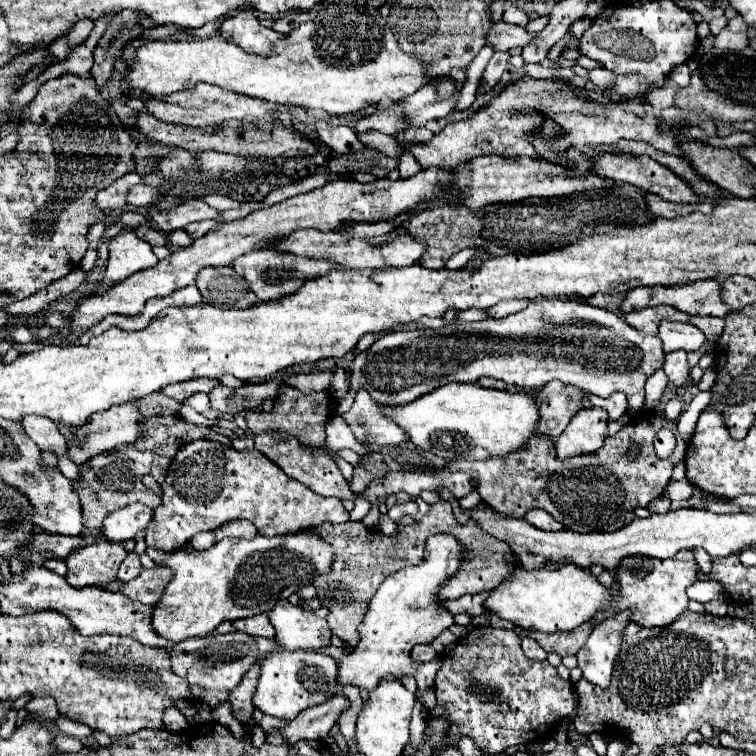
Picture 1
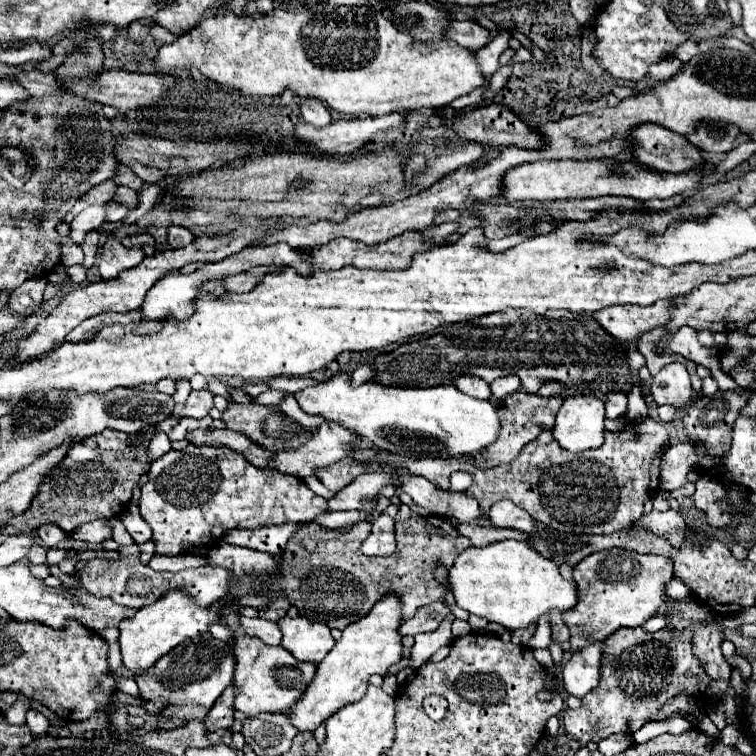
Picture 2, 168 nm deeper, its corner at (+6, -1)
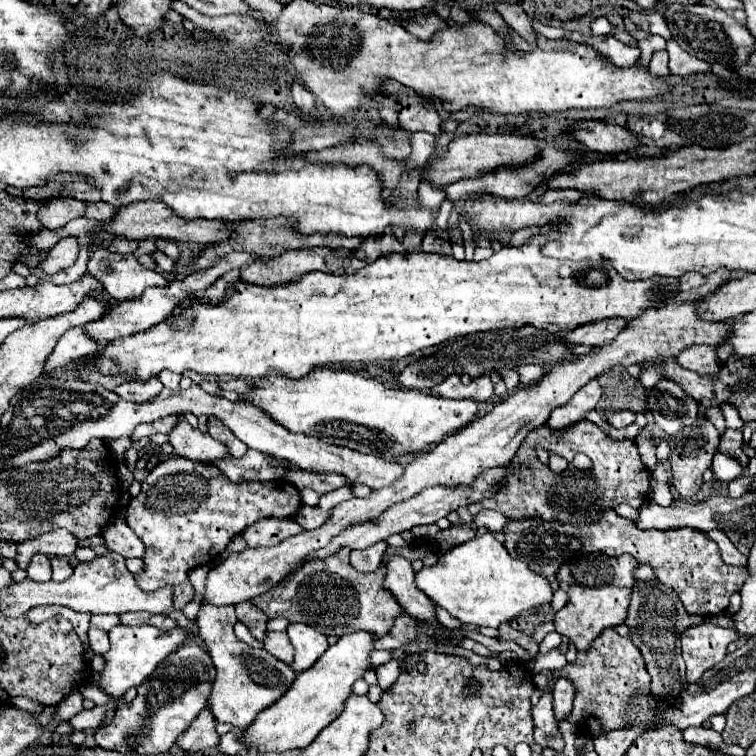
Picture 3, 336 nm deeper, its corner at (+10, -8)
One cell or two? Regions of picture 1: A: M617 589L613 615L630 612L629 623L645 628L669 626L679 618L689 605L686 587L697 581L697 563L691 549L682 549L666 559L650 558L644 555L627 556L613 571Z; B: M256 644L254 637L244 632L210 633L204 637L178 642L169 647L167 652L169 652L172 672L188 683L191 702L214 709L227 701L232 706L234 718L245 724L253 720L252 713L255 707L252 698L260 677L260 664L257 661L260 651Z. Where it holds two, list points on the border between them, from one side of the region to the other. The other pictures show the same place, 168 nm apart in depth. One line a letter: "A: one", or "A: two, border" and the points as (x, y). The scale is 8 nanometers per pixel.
A: one
B: two, border (257, 661), (229, 692), (227, 700)

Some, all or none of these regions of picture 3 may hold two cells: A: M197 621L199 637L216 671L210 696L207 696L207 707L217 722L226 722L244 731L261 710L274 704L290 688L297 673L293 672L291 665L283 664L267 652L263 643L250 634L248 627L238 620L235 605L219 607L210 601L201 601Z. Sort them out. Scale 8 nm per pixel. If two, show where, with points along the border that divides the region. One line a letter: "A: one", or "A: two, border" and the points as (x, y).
A: two, border (238, 620), (233, 625), (233, 633), (251, 647), (262, 647)

